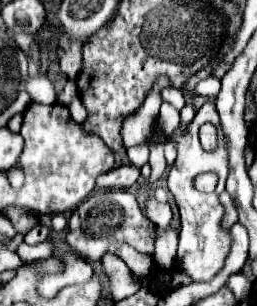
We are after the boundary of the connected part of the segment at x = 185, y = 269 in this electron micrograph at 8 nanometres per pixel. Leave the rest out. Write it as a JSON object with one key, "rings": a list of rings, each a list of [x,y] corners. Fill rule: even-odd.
{"rings":[[[205,102],[205,106],[199,108],[199,112],[195,114],[195,118],[191,120],[191,124],[187,124],[187,128],[177,128],[171,136],[171,142],[175,142],[177,148],[177,160],[171,166],[169,178],[167,178],[167,186],[179,206],[181,212],[181,230],[179,230],[179,248],[177,248],[177,266],[181,266],[179,270],[189,276],[193,282],[209,282],[223,266],[225,266],[225,258],[231,250],[233,244],[233,236],[227,228],[223,228],[223,204],[219,202],[219,194],[225,190],[225,180],[229,174],[229,162],[227,162],[227,134],[221,128],[219,122],[219,114],[215,110],[213,102]],[[211,122],[217,126],[219,130],[219,150],[217,152],[205,152],[199,144],[199,128]],[[203,172],[217,172],[219,174],[219,184],[215,188],[215,192],[211,194],[203,194],[195,188],[195,178]]]}

